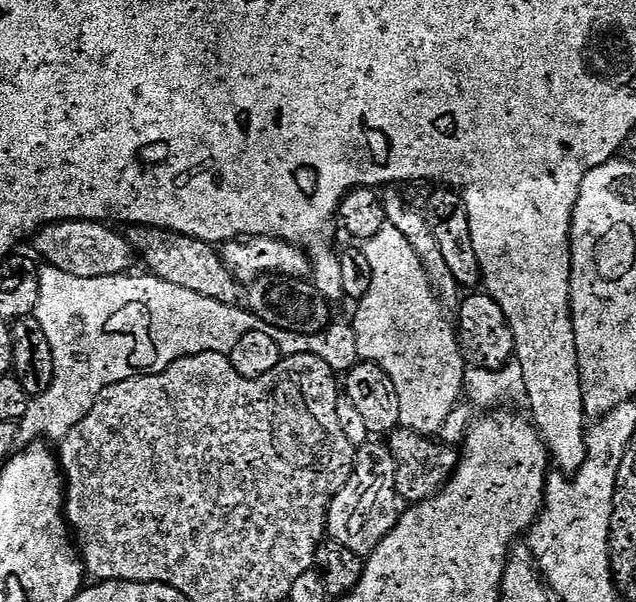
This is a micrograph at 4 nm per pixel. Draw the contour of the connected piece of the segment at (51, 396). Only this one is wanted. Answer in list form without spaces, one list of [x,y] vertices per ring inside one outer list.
[[[46,266],[39,271],[39,302],[35,307],[33,312],[33,317],[35,320],[40,322],[40,327],[44,330],[44,338],[48,338],[48,346],[52,346],[52,358],[54,359],[54,381],[52,386],[44,393],[42,396],[35,396],[31,399],[28,410],[24,414],[24,418],[18,424],[18,438],[23,445],[33,444],[35,442],[41,441],[43,438],[50,438],[46,436],[55,436],[55,438],[61,438],[70,433],[72,429],[78,425],[82,419],[88,415],[91,406],[96,402],[96,398],[103,392],[108,386],[112,386],[116,382],[124,382],[128,378],[136,378],[137,376],[151,376],[152,374],[160,374],[164,370],[168,370],[168,366],[172,366],[174,362],[185,356],[195,356],[196,354],[204,354],[205,352],[225,352],[227,354],[231,353],[233,348],[239,342],[240,338],[243,338],[244,334],[248,334],[249,331],[267,331],[267,324],[260,318],[256,318],[250,312],[247,312],[245,308],[241,306],[235,306],[233,304],[221,304],[216,302],[212,298],[204,298],[200,294],[192,294],[192,290],[184,290],[184,286],[172,286],[172,282],[164,282],[161,278],[153,274],[145,274],[146,276],[134,276],[135,274],[123,274],[121,276],[105,276],[104,278],[76,278],[76,274],[64,274],[64,270],[56,270],[55,268]]]

